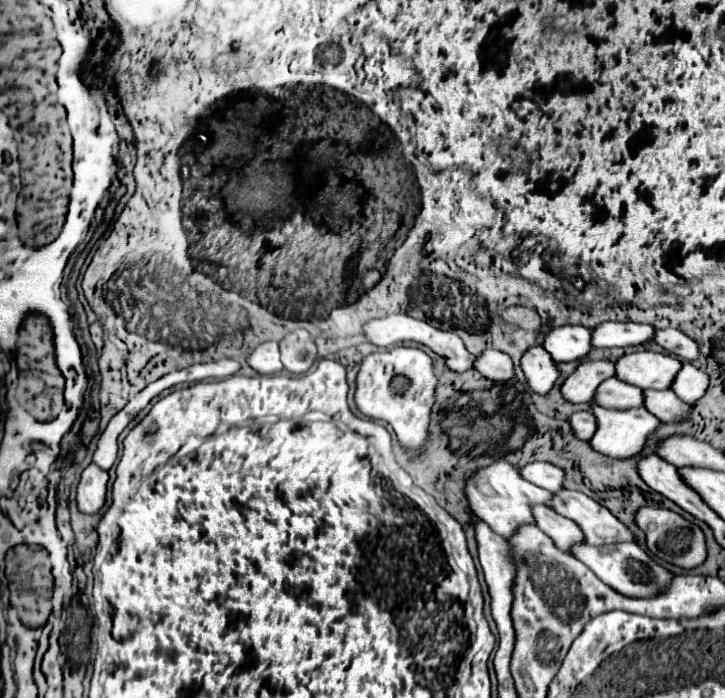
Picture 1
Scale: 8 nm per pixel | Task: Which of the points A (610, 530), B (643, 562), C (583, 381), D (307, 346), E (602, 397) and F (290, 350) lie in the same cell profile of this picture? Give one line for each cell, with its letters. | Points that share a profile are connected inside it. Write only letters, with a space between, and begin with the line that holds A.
A
B
C
D F
E

